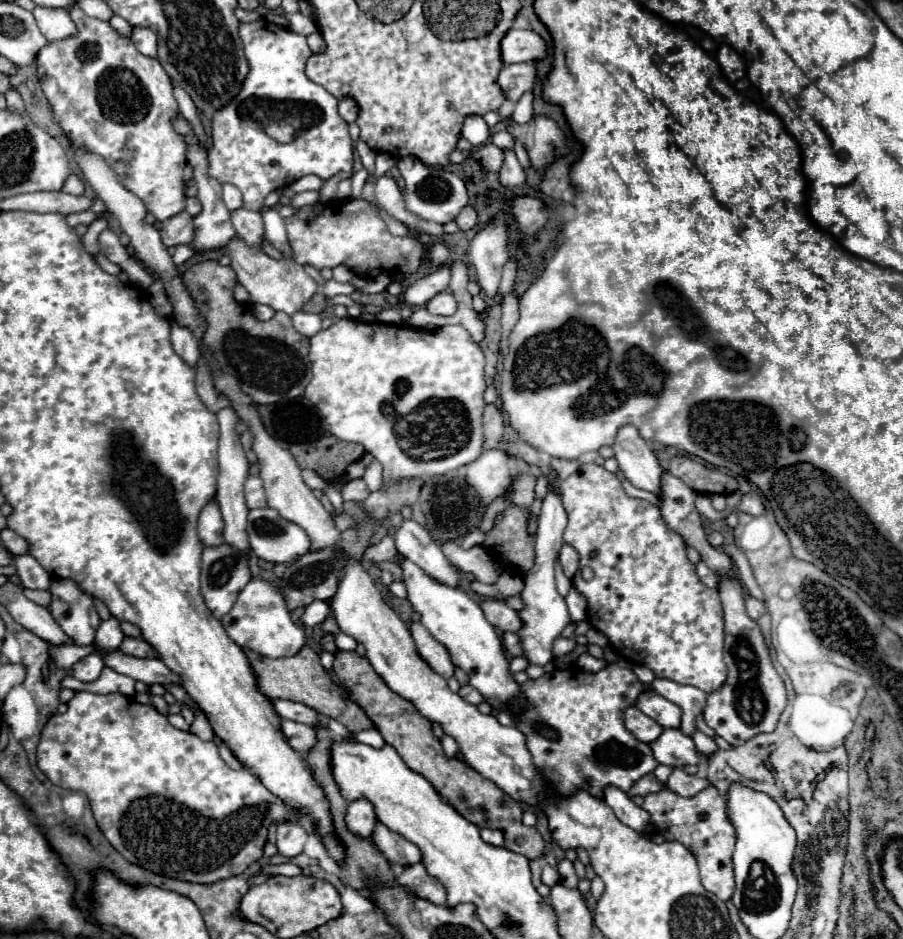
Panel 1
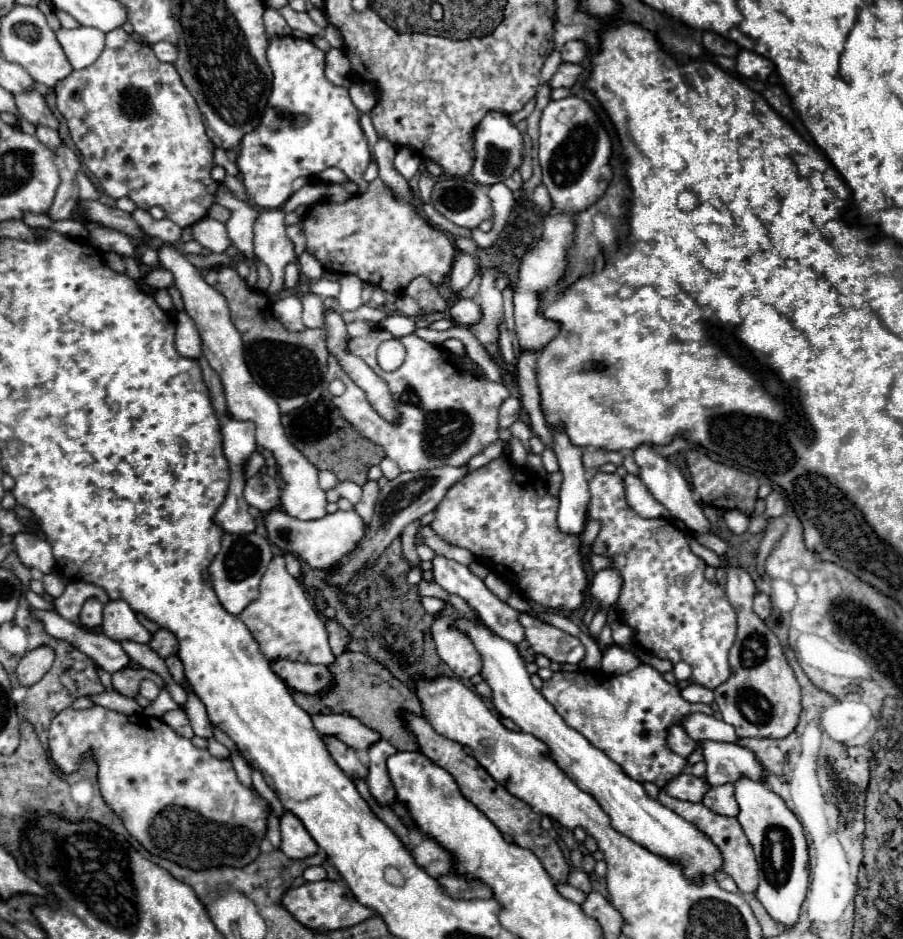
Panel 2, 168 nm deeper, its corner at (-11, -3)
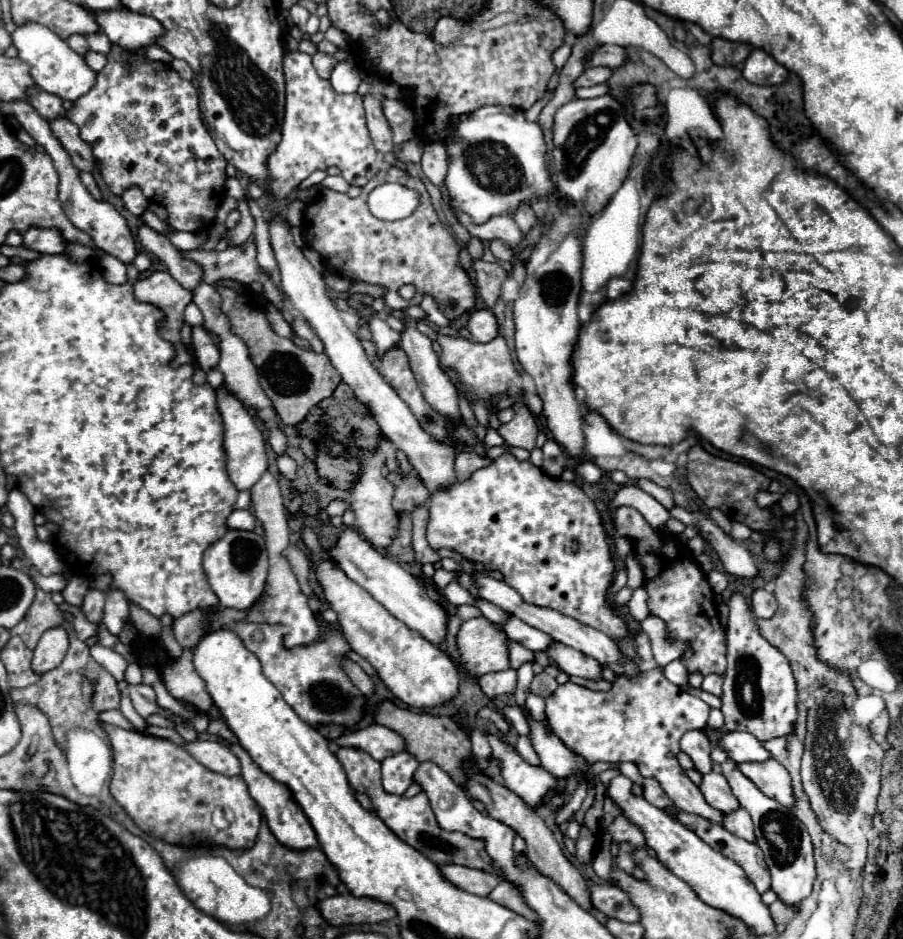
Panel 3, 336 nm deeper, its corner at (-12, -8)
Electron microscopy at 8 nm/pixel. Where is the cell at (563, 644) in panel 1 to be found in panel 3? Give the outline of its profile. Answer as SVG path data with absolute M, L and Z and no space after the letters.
M554 643L546 653L568 675L578 675L584 679L602 679L602 665L594 657L588 657L568 645L558 645L558 643Z

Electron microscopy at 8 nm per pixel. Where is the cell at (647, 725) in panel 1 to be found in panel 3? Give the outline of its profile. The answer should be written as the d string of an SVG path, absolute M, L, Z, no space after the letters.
M688 731L680 741L680 749L690 755L694 767L700 773L710 773L712 771L712 765L714 765L712 759L710 759L712 743L704 735L704 731Z

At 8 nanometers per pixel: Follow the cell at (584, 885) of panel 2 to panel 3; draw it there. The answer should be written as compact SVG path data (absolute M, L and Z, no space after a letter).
M594 885L590 889L592 895L592 905L602 911L608 917L614 917L618 921L626 923L636 923L640 921L640 911L632 905L628 893L624 893L616 885Z

